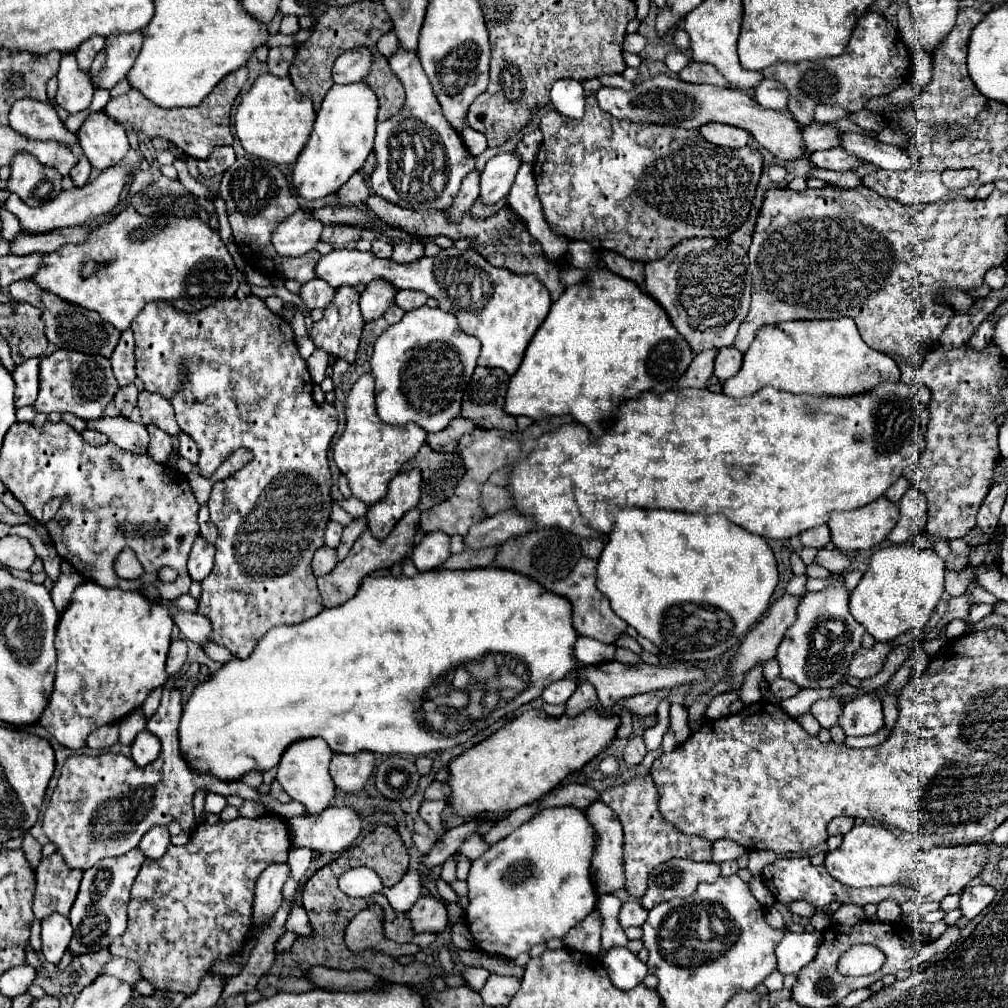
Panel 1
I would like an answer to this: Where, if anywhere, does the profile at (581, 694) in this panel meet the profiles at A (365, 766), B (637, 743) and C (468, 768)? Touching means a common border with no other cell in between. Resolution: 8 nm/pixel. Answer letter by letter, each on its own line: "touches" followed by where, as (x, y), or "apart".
A: apart
B: apart
C: touches (580, 712)

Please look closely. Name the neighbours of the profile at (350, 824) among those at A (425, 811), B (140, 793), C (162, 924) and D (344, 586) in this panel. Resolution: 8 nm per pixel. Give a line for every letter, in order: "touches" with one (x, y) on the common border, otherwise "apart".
A: apart
B: touches (295, 816)
C: touches (290, 832)
D: apart

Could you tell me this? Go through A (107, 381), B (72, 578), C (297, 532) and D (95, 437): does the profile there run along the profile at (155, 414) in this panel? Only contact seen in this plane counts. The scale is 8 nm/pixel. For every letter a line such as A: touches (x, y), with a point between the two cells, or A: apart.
A: apart
B: apart
C: touches (169, 402)
D: apart

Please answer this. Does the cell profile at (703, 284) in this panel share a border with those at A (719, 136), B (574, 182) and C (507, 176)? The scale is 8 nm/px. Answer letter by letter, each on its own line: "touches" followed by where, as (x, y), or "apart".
A: apart
B: touches (684, 240)
C: apart

